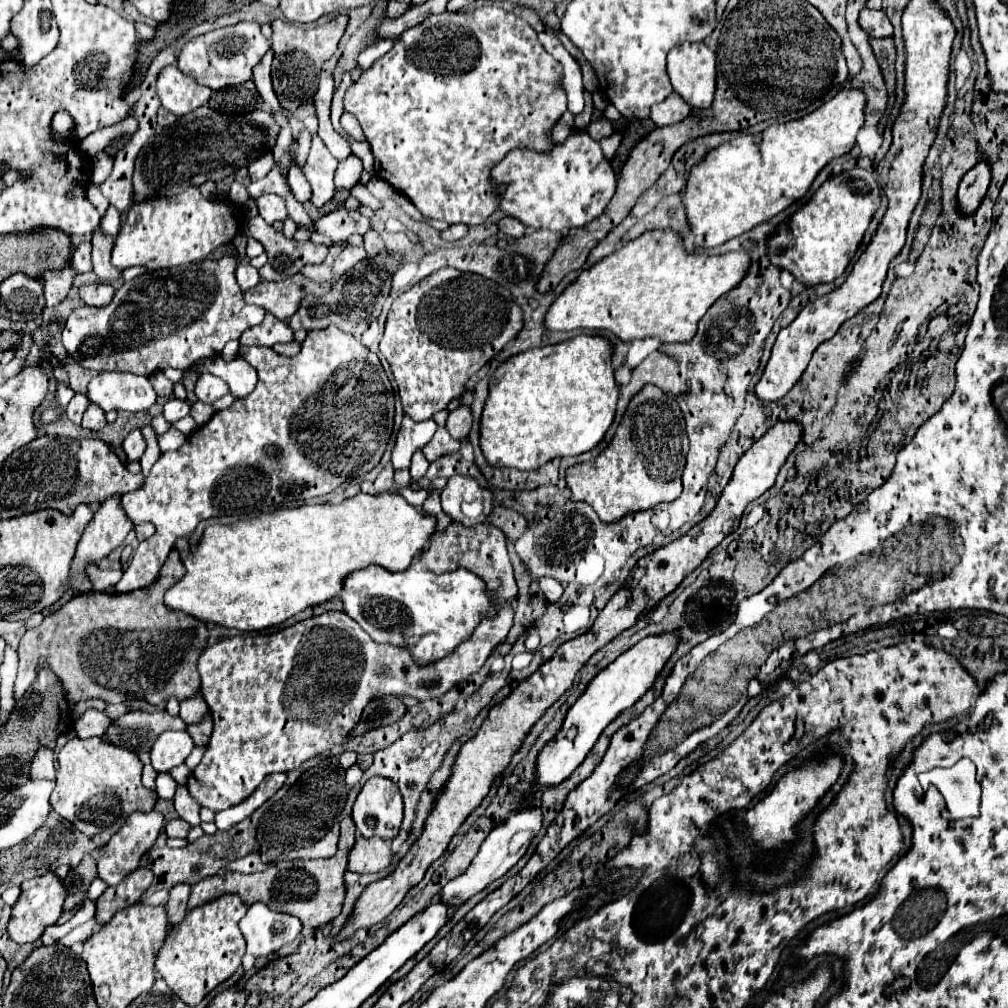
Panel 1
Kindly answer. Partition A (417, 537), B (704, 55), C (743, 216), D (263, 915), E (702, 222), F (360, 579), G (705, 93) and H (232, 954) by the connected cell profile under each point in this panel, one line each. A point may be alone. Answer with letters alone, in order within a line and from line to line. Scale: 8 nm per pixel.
A
B G
C E
D
F
H

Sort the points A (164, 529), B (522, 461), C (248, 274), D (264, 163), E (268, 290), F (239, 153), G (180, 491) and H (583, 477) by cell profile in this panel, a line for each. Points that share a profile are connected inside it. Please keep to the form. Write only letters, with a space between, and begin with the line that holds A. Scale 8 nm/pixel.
A G
B
C
D
E
F
H

